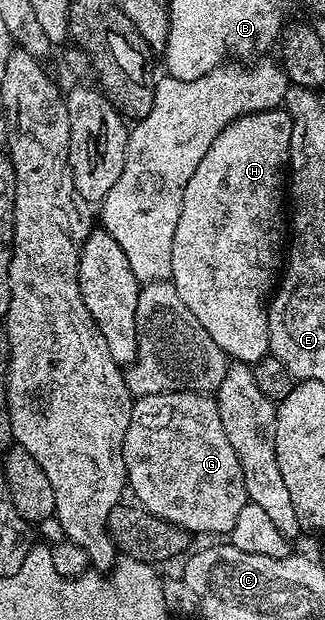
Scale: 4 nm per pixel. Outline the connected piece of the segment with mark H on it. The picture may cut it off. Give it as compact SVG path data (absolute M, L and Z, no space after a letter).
M282 107L273 108L270 112L254 112L248 116L238 116L232 124L225 126L225 130L217 134L213 146L209 146L209 154L205 154L205 158L201 158L200 164L197 165L197 170L193 170L193 178L189 178L189 186L185 186L185 194L181 202L181 218L177 218L177 234L173 234L170 283L174 284L177 294L181 294L181 302L185 302L189 310L193 310L193 318L197 318L197 322L201 322L201 326L209 330L209 338L213 338L213 342L221 346L221 350L227 357L240 364L254 366L269 352L267 299L272 291L273 281L280 271L281 257L285 252L285 165L288 163L290 154L291 134L293 134L291 116Z

